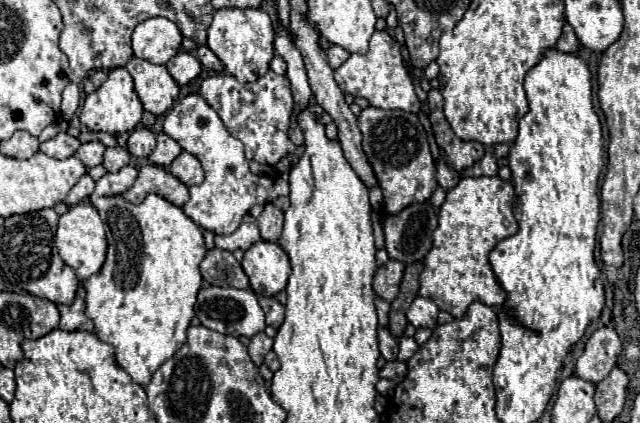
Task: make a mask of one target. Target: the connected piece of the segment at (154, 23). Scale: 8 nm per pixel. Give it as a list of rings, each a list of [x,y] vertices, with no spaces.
[[[155,16],[133,30],[133,52],[153,64],[167,64],[181,50],[181,32],[175,22]]]

